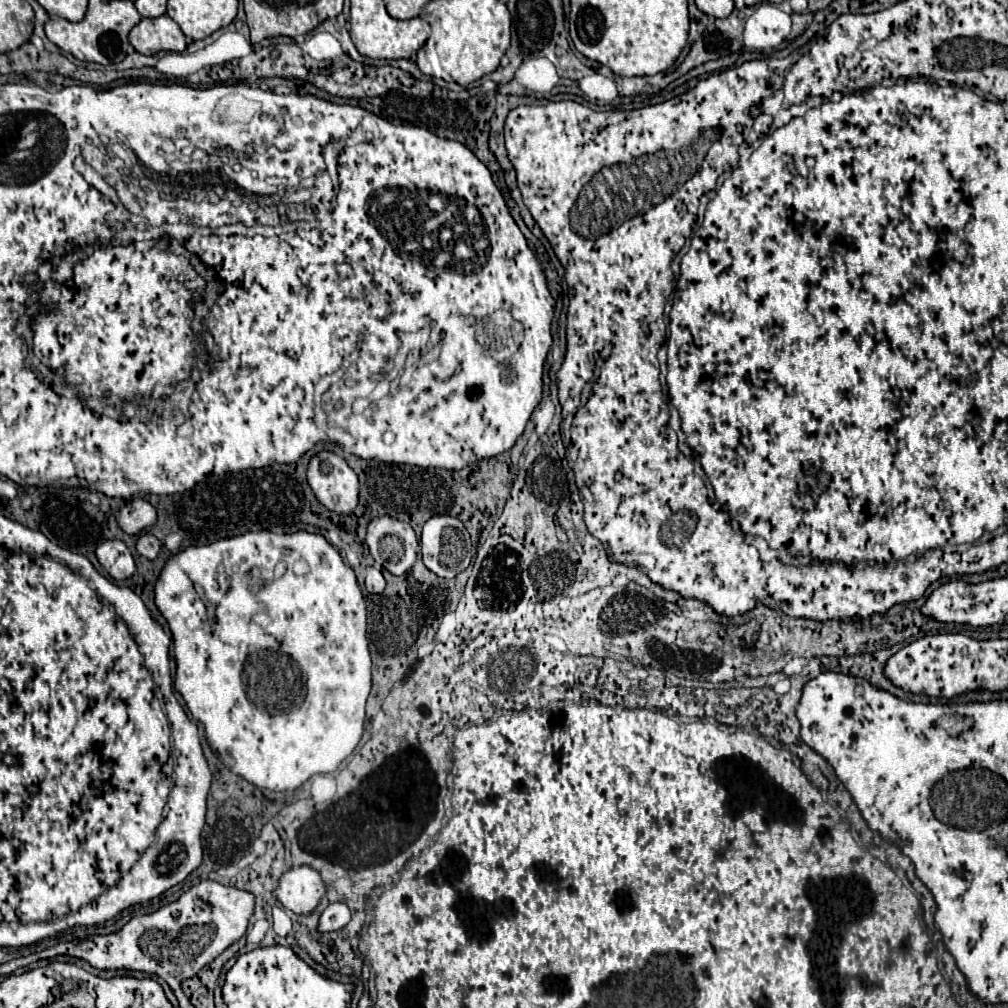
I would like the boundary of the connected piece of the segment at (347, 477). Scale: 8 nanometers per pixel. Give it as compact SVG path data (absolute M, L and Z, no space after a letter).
M318 452L308 464L308 484L318 502L334 514L350 514L358 506L356 472L336 454Z

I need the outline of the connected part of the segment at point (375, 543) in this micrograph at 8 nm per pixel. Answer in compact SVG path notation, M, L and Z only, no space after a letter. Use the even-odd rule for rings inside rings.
M390 516L368 524L366 544L372 558L394 576L406 574L418 558L418 538L410 524Z

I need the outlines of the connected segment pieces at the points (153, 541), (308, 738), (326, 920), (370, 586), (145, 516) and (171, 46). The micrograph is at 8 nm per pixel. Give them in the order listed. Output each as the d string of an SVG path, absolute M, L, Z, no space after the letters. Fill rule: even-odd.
M142 534L138 538L138 544L136 544L138 554L142 554L148 560L154 560L160 554L160 548L162 548L160 540L156 536L152 536L152 534Z
M248 532L242 536L218 540L208 546L190 546L172 556L166 564L170 564L170 580L166 584L156 582L156 606L160 614L166 618L172 642L174 642L174 660L176 660L176 678L174 688L186 700L186 706L194 720L204 724L206 740L212 750L218 754L220 762L228 766L232 772L240 774L248 782L258 788L268 788L274 792L296 790L314 774L330 774L336 772L340 762L354 752L362 738L364 726L364 706L370 694L370 652L366 638L366 604L364 596L358 588L354 570L346 566L338 554L338 550L320 534L296 532L296 534L270 534L270 532ZM208 604L216 606L216 612L224 612L228 618L216 618L216 626L210 626L208 620ZM256 614L266 614L268 624L262 626L254 622Z
M334 902L322 912L322 916L318 920L318 932L336 932L336 930L344 928L348 922L350 922L348 906L342 902Z
M366 568L366 580L364 580L364 586L370 594L380 594L386 586L386 580L382 576L382 572L378 568Z
M132 498L122 506L118 524L126 534L140 534L156 524L156 508L144 498Z
M166 14L158 18L142 18L130 30L130 44L146 56L158 52L184 52L186 38L180 26Z

